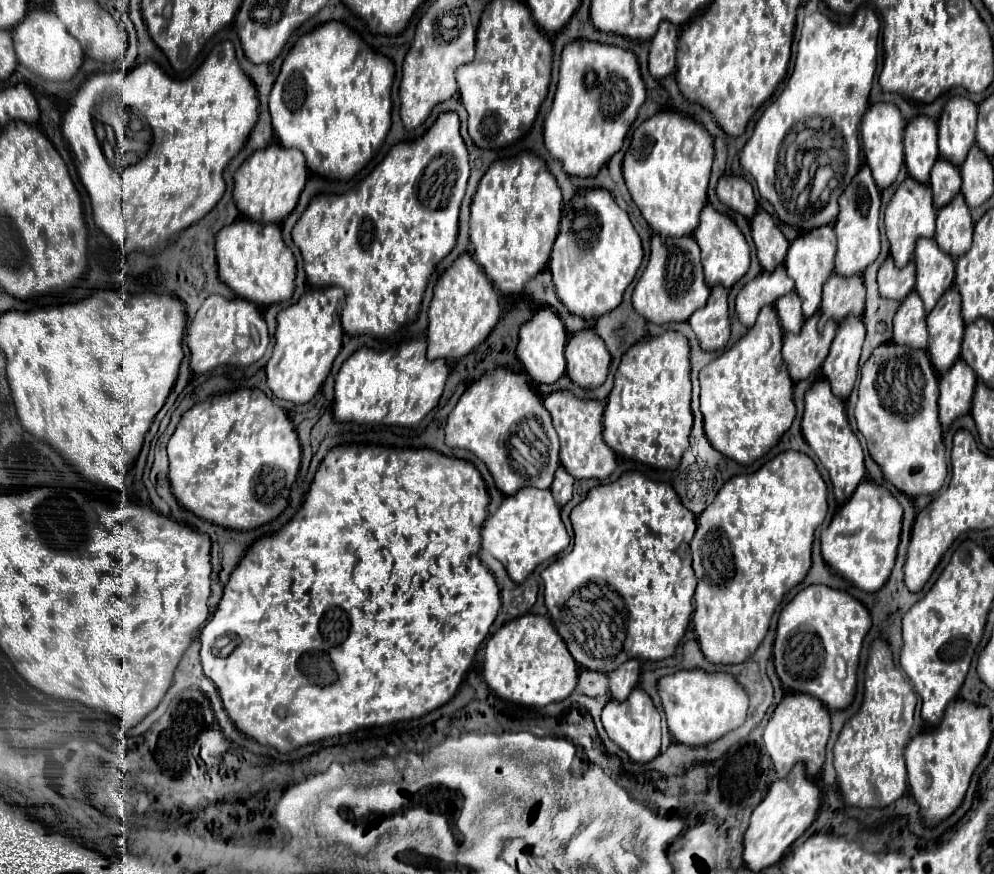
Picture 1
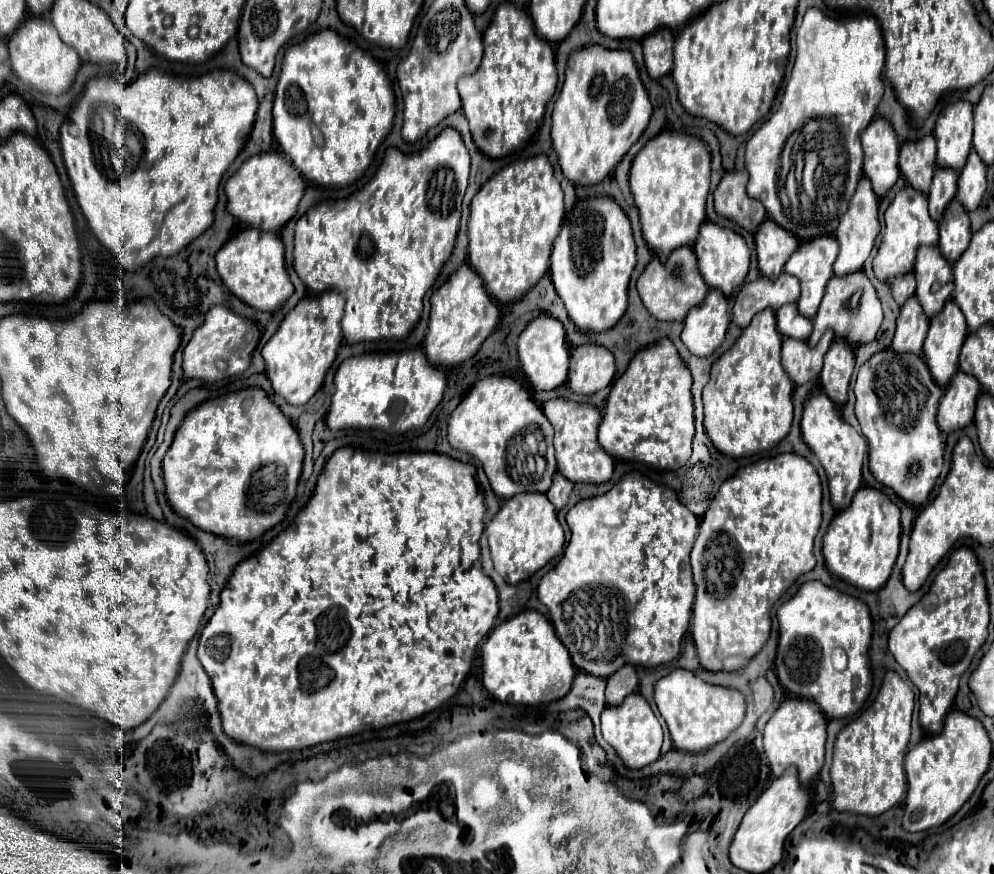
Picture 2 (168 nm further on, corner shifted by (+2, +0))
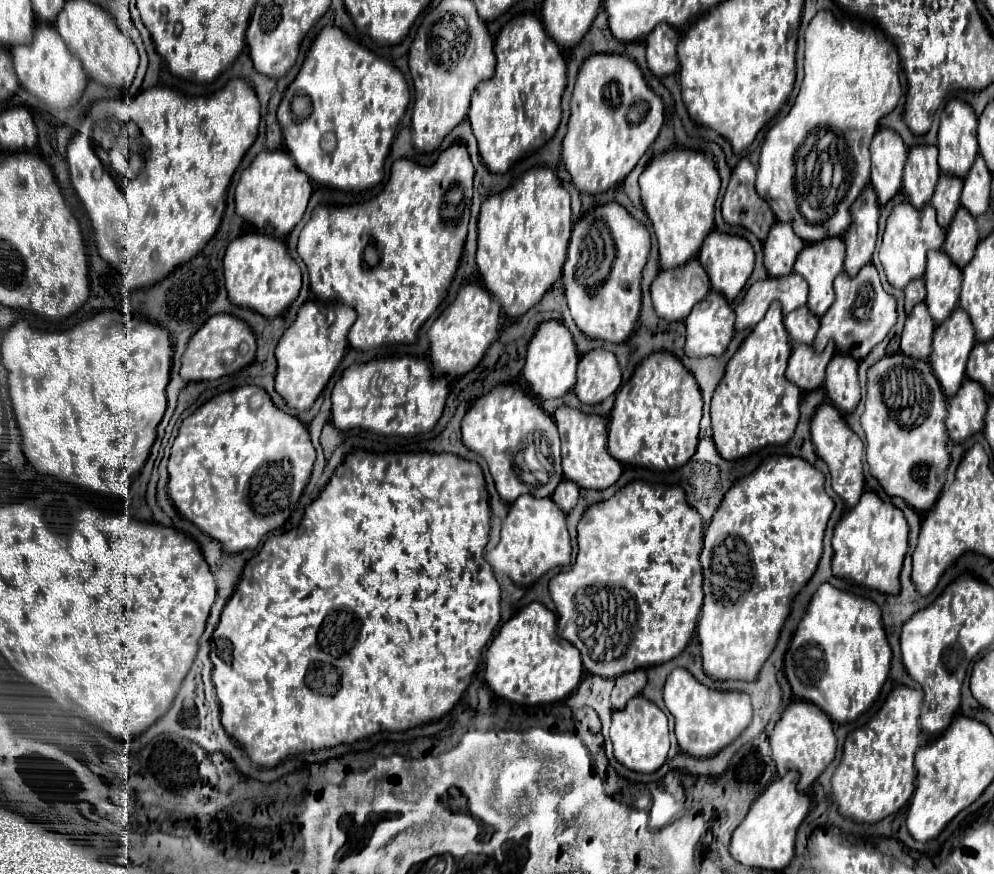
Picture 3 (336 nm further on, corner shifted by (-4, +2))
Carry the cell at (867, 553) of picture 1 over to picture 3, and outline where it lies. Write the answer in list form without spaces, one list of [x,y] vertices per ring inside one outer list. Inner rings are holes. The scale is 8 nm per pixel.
[[[863,492],[859,504],[845,512],[835,526],[833,574],[885,594],[897,594],[899,572],[907,554],[907,534],[909,526],[899,508],[883,502],[875,492]]]

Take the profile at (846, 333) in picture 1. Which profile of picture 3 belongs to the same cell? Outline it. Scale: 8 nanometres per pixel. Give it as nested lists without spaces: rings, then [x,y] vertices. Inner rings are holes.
[[[835,354],[827,366],[825,392],[831,404],[843,414],[851,414],[861,400],[857,366],[857,360],[843,354]]]

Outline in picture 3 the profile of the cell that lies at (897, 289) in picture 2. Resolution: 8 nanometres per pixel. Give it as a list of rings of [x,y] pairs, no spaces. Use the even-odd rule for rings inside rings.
[[[919,278],[919,280],[909,282],[907,288],[905,288],[905,312],[909,314],[913,310],[913,306],[923,302],[923,300],[925,300],[925,284],[923,284],[923,280]]]

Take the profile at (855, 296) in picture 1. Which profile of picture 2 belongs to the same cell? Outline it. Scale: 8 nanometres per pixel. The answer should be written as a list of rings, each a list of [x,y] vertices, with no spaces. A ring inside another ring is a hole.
[[[863,270],[847,274],[847,276],[833,276],[825,288],[825,296],[821,302],[821,308],[817,312],[817,316],[813,318],[813,332],[807,340],[809,346],[817,346],[821,334],[831,328],[835,332],[837,338],[843,338],[849,346],[861,346],[867,342],[873,342],[879,328],[883,322],[883,308],[877,296],[877,290],[873,288],[873,284],[869,282],[869,278],[865,276]]]

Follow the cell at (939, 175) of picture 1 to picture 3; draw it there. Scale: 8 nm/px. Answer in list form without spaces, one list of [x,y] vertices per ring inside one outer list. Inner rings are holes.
[[[941,174],[939,184],[935,188],[935,194],[931,198],[933,208],[937,210],[937,222],[941,228],[947,228],[951,224],[951,218],[955,210],[959,208],[959,192],[963,190],[963,178]]]

